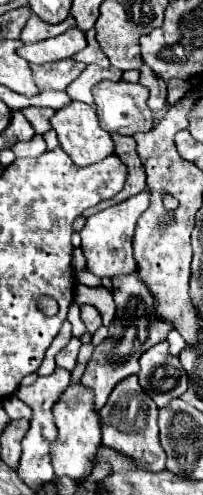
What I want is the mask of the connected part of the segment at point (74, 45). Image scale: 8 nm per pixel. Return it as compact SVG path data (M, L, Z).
M74 28L58 38L22 44L16 52L18 52L18 56L22 56L24 60L28 60L32 64L50 64L50 62L58 62L62 58L68 58L85 47L85 33Z

